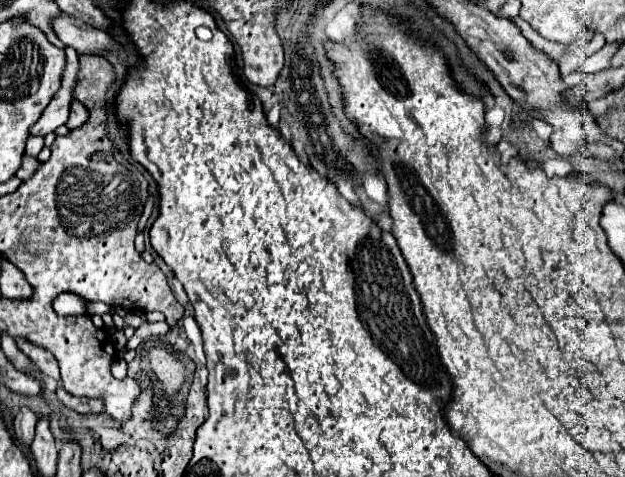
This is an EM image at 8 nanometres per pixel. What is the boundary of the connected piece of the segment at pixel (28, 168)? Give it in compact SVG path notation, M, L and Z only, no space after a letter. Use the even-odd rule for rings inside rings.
M25 155L25 159L23 159L23 165L21 165L21 171L19 171L19 177L21 177L23 181L31 179L31 175L33 175L33 173L39 169L39 165L41 165L41 161L39 161L37 157Z

